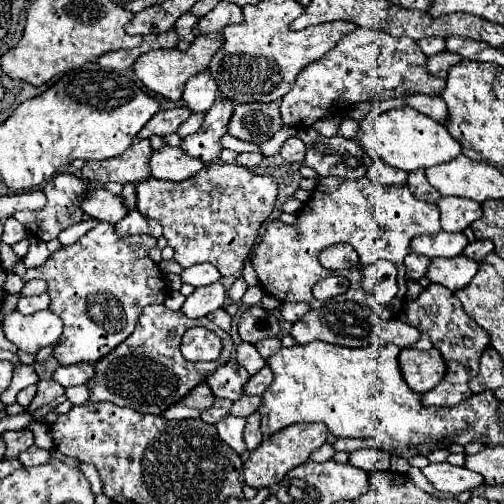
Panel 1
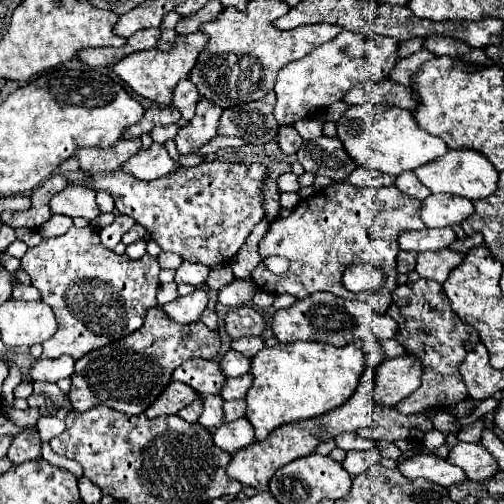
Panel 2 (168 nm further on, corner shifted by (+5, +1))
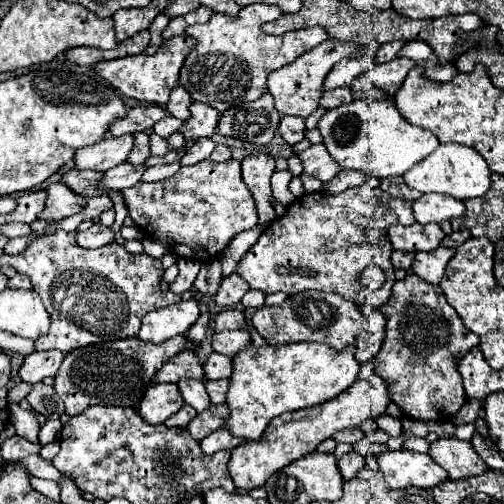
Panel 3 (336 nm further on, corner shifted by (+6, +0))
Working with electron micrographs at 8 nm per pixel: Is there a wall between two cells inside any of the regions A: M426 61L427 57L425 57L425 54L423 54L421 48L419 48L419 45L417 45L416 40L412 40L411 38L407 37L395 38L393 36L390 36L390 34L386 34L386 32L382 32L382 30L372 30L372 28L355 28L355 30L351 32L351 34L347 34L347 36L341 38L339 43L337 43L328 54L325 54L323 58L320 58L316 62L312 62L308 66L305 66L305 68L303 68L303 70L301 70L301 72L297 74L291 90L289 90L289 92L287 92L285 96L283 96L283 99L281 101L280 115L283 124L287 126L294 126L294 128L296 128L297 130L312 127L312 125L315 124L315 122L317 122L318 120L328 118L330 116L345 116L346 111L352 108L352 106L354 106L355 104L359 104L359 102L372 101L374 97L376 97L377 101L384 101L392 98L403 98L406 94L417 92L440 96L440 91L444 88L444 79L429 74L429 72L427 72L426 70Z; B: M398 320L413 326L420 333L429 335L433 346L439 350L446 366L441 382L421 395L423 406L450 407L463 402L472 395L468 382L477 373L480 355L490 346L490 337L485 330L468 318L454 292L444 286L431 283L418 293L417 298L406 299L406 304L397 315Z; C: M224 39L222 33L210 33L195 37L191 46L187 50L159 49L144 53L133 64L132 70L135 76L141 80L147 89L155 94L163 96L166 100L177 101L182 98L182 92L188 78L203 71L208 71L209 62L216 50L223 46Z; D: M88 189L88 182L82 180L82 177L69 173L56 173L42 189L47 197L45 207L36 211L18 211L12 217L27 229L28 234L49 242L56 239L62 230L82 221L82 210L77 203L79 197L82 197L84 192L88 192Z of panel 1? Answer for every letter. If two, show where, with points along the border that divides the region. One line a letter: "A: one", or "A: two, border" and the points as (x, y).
A: one
B: one
C: one
D: one

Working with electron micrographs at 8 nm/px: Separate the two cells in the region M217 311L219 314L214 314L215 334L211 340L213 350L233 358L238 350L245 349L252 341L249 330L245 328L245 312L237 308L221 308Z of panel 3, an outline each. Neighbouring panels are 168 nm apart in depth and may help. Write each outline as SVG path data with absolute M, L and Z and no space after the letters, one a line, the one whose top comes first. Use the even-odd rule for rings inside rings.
M221 308L217 311L219 311L219 314L214 314L215 332L240 330L245 328L246 316L243 310L238 310L237 308Z
M247 328L224 332L215 332L211 340L213 350L222 356L233 358L238 350L245 349L252 338Z

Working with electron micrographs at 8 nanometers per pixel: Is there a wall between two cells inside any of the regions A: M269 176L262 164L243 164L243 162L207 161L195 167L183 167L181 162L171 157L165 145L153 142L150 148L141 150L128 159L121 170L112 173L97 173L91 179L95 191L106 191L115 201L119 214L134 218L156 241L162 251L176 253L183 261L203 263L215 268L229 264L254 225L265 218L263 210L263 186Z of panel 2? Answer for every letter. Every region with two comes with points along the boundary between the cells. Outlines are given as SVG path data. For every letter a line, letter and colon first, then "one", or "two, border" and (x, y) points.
A: two, border (182, 166), (168, 175), (160, 176), (153, 180), (142, 180), (129, 172), (121, 170)

